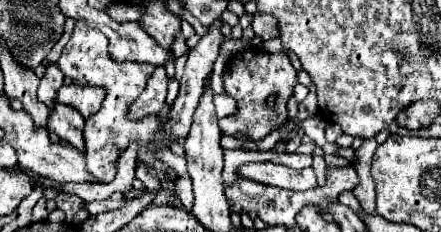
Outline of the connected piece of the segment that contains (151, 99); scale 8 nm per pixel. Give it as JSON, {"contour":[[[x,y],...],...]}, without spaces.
{"contour":[[[155,67],[155,73],[151,75],[151,81],[147,81],[145,91],[129,107],[129,117],[139,119],[151,113],[159,113],[161,107],[165,105],[165,97],[167,97],[167,75],[165,69]]]}

